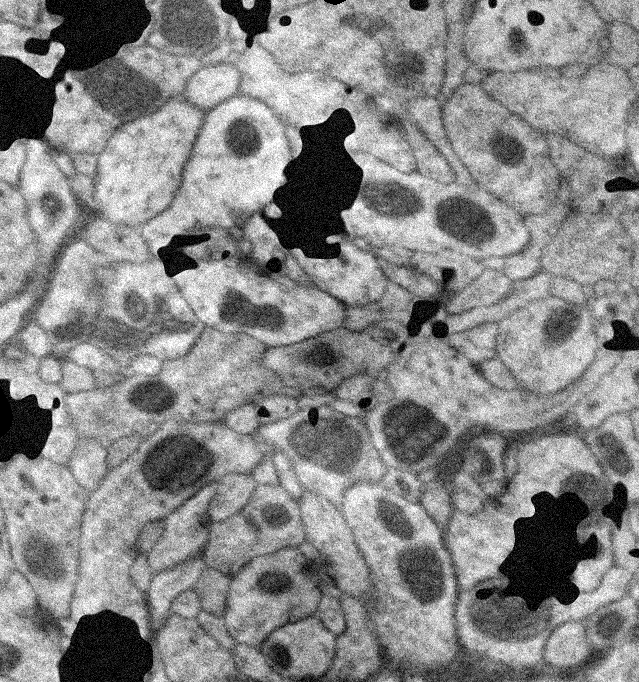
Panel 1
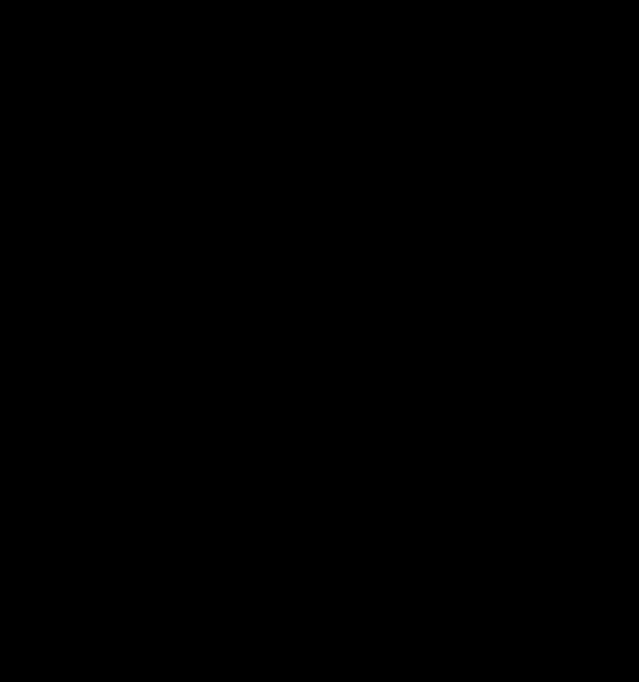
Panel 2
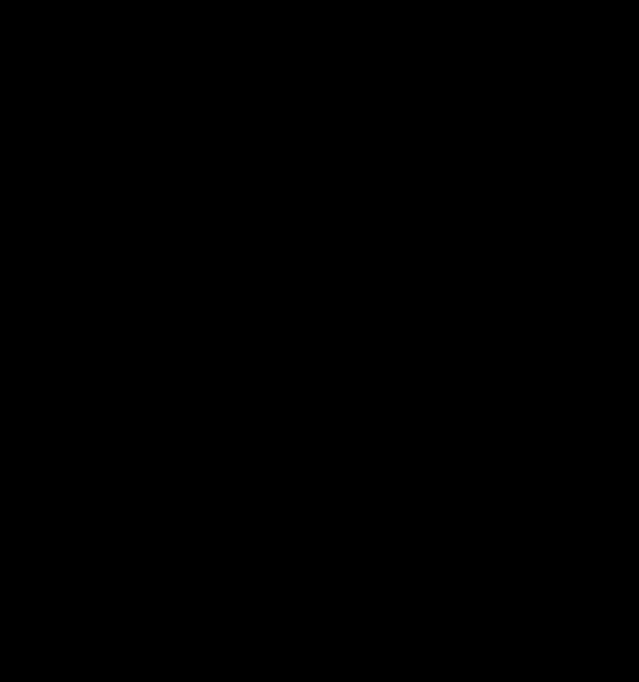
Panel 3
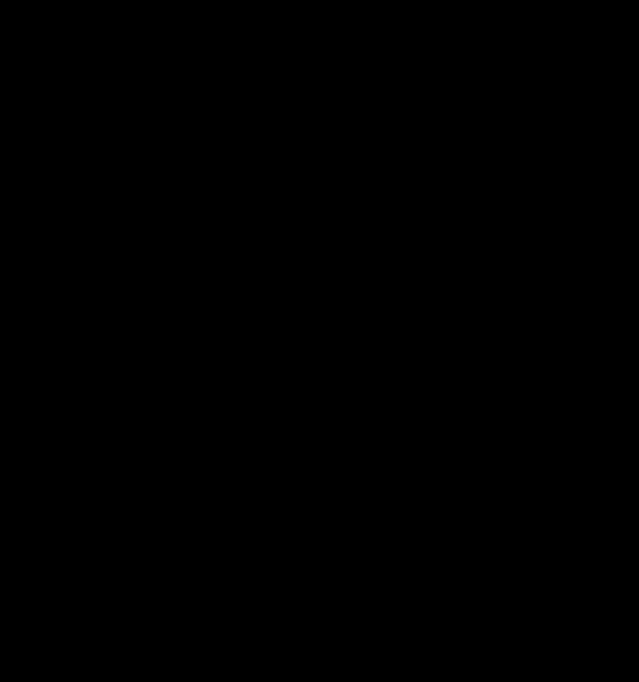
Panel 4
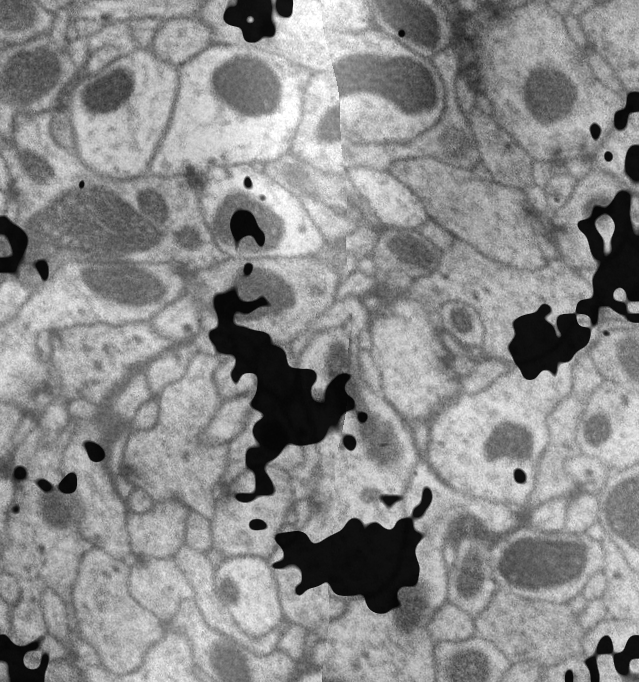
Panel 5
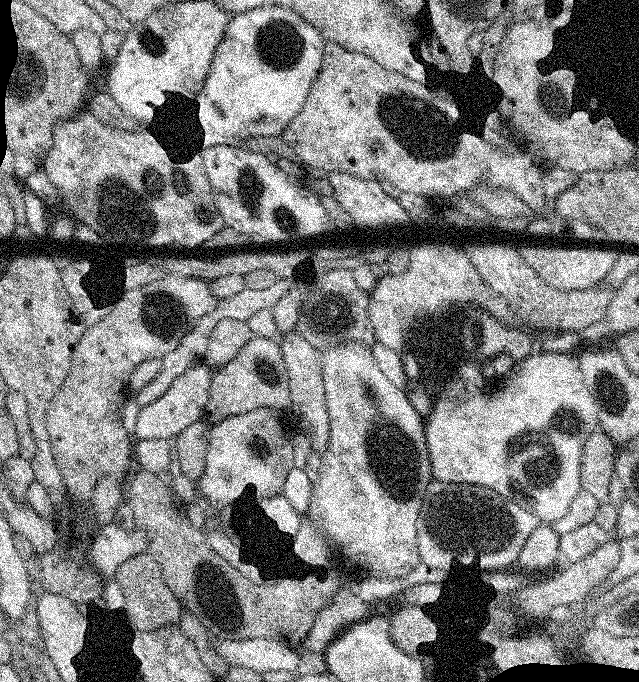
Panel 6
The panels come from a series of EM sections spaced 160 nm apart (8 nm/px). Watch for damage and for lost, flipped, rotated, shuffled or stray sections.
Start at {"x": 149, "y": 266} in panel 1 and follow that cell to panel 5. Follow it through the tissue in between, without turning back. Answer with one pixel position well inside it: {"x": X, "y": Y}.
{"x": 68, "y": 213}

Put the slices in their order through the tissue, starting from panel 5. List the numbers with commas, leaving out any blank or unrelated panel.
5, 6, 1

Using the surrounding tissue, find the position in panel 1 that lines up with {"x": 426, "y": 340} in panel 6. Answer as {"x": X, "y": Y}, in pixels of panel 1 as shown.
{"x": 431, "y": 449}

